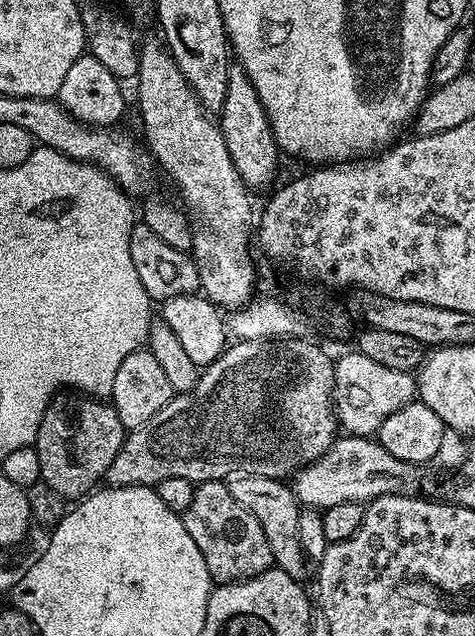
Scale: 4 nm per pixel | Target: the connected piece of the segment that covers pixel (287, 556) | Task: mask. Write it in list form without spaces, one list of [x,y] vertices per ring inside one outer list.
[[[234,476],[227,482],[228,490],[235,497],[235,502],[251,514],[263,526],[263,534],[267,534],[267,542],[271,546],[271,554],[276,567],[281,568],[287,574],[298,578],[304,577],[307,557],[300,546],[299,518],[302,509],[297,503],[297,496],[284,482],[275,479],[267,479],[262,476]]]

